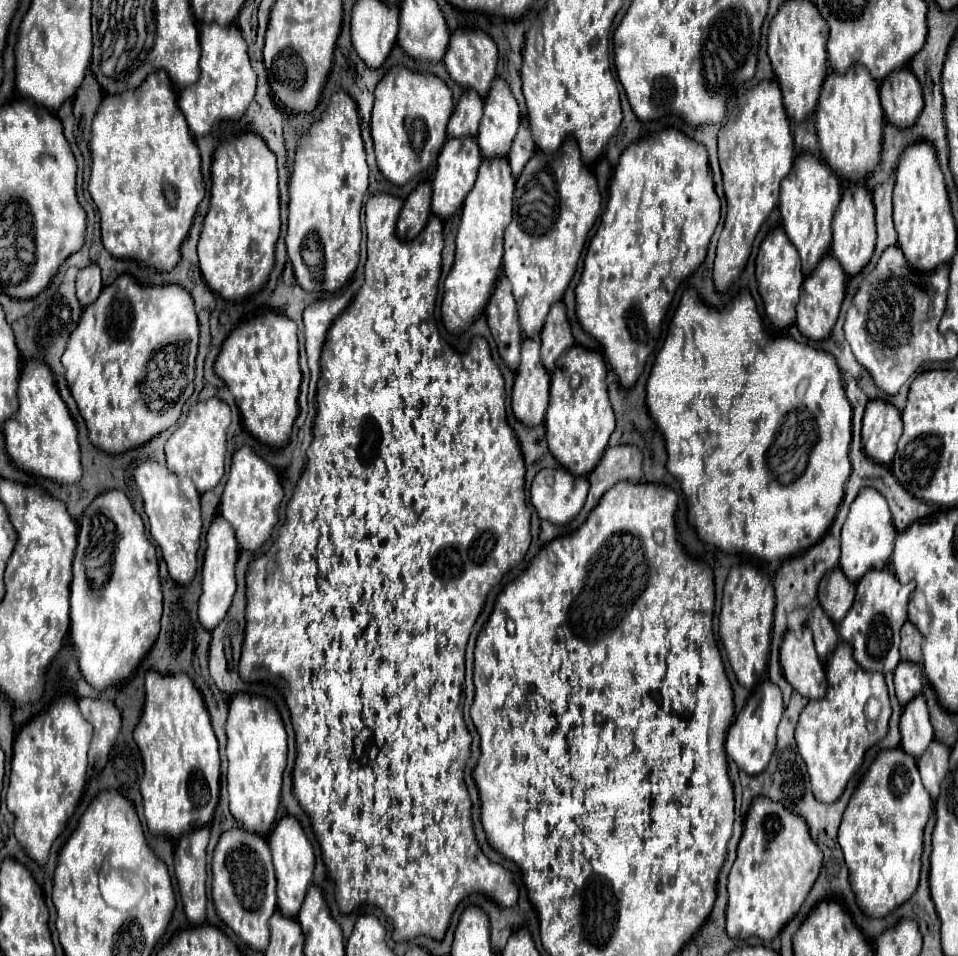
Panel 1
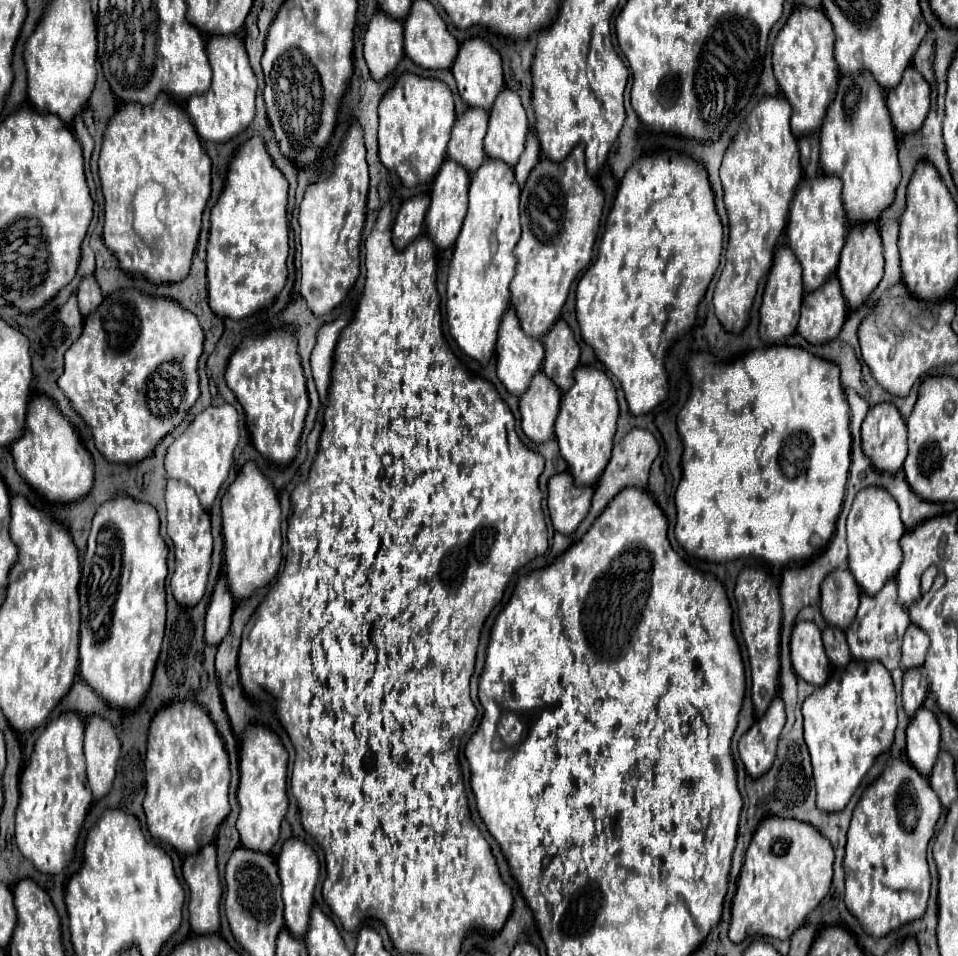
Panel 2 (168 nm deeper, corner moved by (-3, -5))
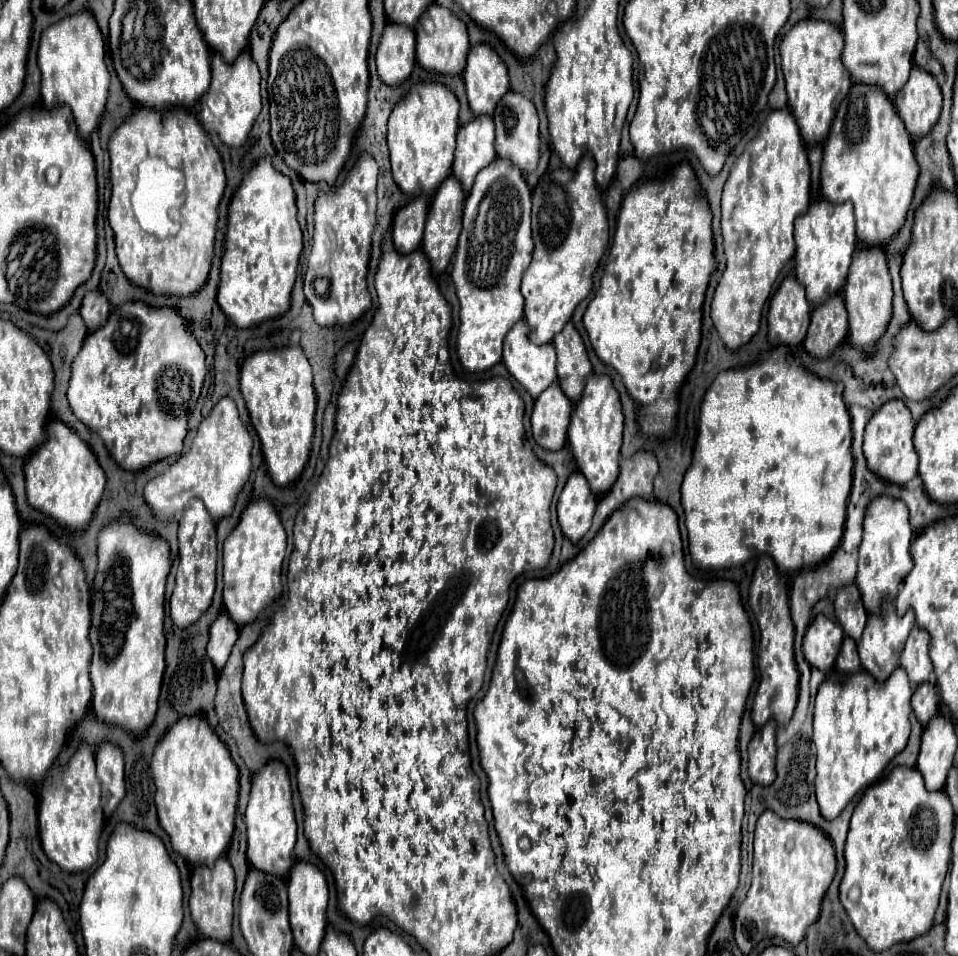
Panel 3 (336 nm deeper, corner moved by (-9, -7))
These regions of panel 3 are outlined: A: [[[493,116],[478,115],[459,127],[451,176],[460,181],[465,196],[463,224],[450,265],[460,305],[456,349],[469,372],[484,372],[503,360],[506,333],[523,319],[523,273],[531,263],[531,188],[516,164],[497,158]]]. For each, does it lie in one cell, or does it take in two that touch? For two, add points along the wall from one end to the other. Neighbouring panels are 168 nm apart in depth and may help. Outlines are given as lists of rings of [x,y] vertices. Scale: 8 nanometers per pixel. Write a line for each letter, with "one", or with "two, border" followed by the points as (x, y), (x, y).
A: two, border (496, 158), (478, 172), (466, 195)

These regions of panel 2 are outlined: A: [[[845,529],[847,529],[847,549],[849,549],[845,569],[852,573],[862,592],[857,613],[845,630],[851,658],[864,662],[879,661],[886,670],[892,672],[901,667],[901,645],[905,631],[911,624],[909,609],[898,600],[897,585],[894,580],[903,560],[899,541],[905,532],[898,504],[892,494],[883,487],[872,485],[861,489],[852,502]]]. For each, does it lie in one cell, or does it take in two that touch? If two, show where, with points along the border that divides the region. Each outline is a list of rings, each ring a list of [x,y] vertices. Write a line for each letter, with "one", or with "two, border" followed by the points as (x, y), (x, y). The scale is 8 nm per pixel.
A: two, border (893, 579), (889, 579), (874, 593), (862, 593)

